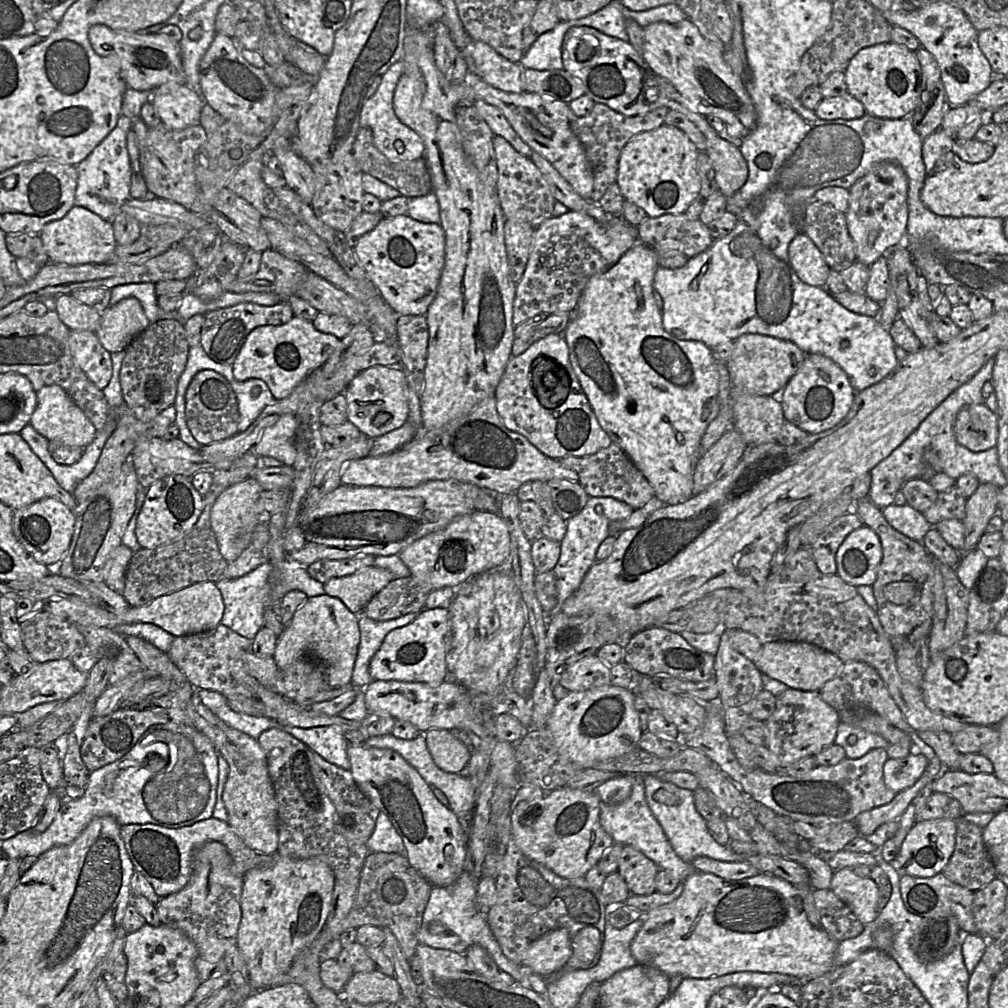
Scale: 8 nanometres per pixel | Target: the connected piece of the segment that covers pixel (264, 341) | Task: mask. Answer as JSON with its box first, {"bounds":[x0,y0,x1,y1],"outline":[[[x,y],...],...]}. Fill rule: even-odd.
{"bounds":[232,316,340,400],"outline":[[[293,316],[282,325],[264,325],[253,329],[247,336],[239,354],[232,363],[237,381],[256,378],[263,380],[273,397],[281,400],[312,371],[319,368],[338,347],[340,339],[318,331],[312,321]]]}

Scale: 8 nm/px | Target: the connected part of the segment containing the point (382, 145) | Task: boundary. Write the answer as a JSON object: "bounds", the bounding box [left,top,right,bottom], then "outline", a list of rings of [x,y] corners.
{"bounds":[360,59,424,160],"outline":[[[401,59],[391,65],[382,75],[382,80],[377,90],[364,102],[361,108],[360,126],[371,130],[375,147],[388,158],[414,160],[424,157],[424,142],[417,132],[399,120],[393,108],[393,98],[397,83],[405,72],[405,62]]]}

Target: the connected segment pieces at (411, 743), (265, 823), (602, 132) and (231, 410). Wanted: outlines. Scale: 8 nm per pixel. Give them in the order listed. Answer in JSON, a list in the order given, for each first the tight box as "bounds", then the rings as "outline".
[{"bounds":[364,733,471,789],"outline":[[[424,733],[411,740],[400,739],[392,734],[375,736],[366,740],[364,745],[397,752],[417,770],[431,788],[439,789],[438,785],[456,785],[458,781],[471,780],[468,776],[440,769],[429,753]]]},{"bounds":[186,697,278,855],"outline":[[[198,697],[190,700],[186,709],[194,727],[210,739],[218,755],[228,763],[229,769],[222,793],[228,815],[226,823],[252,850],[265,855],[275,854],[278,846],[277,801],[263,749],[257,740],[231,728],[215,716]]]},{"bounds":[570,103,670,202],"outline":[[[595,103],[592,111],[582,117],[576,116],[570,109],[570,127],[573,134],[584,146],[587,159],[594,176],[591,200],[598,202],[608,187],[616,181],[618,161],[623,147],[635,135],[654,130],[664,125],[665,116],[670,109],[659,107],[644,115],[626,116],[602,103]]]},{"bounds":[185,370,239,445],"outline":[[[202,370],[191,380],[185,394],[187,426],[202,445],[227,439],[238,433],[239,411],[235,392],[229,381],[213,370]]]}]

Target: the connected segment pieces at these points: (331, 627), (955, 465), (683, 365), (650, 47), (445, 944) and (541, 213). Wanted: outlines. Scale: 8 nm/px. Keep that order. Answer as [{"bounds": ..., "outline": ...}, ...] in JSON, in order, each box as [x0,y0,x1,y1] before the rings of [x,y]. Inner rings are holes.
[{"bounds":[273,594,359,688],"outline":[[[323,594],[308,597],[296,610],[278,638],[273,659],[279,669],[284,669],[311,653],[325,665],[330,687],[340,688],[350,684],[359,643],[359,615],[352,613],[340,599]]]},{"bounds":[868,358,1007,509],"outline":[[[992,358],[969,381],[950,393],[887,458],[869,471],[871,485],[868,496],[877,507],[884,509],[893,504],[896,493],[911,479],[929,480],[929,476],[924,476],[928,475],[928,467],[924,462],[924,452],[927,447],[938,452],[942,460],[941,472],[949,477],[956,480],[964,474],[972,474],[980,483],[991,483],[999,488],[1005,487],[1007,480],[999,464],[997,447],[973,452],[959,444],[954,433],[954,422],[958,412],[966,405],[984,403],[981,389],[985,382],[991,380],[993,367]]]},{"bounds":[563,243,719,505],"outline":[[[636,243],[626,251],[618,262],[602,274],[595,275],[587,282],[578,303],[571,313],[571,319],[563,332],[563,338],[569,350],[569,360],[579,383],[590,403],[601,428],[609,435],[613,444],[617,444],[631,459],[653,486],[655,496],[665,504],[674,505],[689,500],[693,495],[693,474],[701,457],[700,441],[708,425],[718,415],[719,400],[719,360],[713,350],[699,341],[680,340],[668,333],[662,325],[662,313],[654,299],[653,280],[658,267],[658,254],[643,243]]]},{"bounds":[642,19,756,138],"outline":[[[690,19],[644,27],[642,56],[655,73],[675,86],[690,112],[717,116],[727,125],[728,132],[740,138],[745,138],[755,127],[756,111],[741,77],[725,62],[723,52],[705,39]]]},{"bounds":[418,870,531,987],"outline":[[[463,870],[459,878],[451,886],[432,888],[418,933],[419,943],[431,948],[450,950],[457,953],[465,953],[474,944],[480,945],[488,951],[501,970],[508,973],[515,982],[524,987],[529,987],[527,974],[531,972],[523,966],[512,962],[504,955],[487,924],[487,919],[477,907],[476,892],[478,881],[471,873]],[[431,921],[439,921],[443,926],[443,931],[436,935],[430,934],[428,926]]]},{"bounds":[493,135,556,228],"outline":[[[494,135],[493,148],[498,169],[496,191],[506,218],[523,221],[536,228],[543,221],[553,217],[556,200],[536,165],[516,151],[502,136]]]}]

